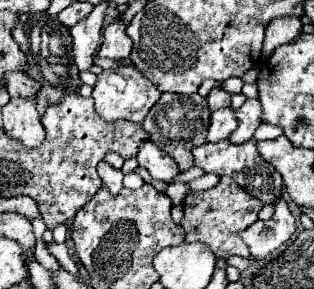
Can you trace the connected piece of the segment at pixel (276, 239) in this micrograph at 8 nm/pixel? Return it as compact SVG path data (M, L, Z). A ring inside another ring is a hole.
M280 197L276 201L276 211L268 221L256 221L246 231L242 231L242 239L248 245L254 259L264 259L278 247L282 247L296 231L296 219L290 213L286 201Z

